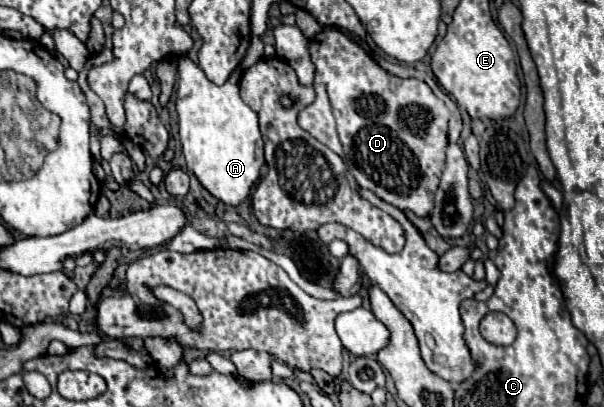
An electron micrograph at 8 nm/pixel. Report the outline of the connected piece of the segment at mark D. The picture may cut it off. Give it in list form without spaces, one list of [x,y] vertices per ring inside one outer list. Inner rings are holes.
[[[329,28],[319,32],[311,40],[309,50],[317,68],[315,74],[325,80],[349,174],[361,188],[371,190],[387,204],[399,210],[411,210],[415,216],[427,218],[433,210],[433,192],[437,190],[441,172],[445,170],[449,110],[443,100],[439,100],[431,88],[417,78],[399,78],[389,74],[389,80],[397,80],[397,84],[385,84],[387,72],[341,30]]]

